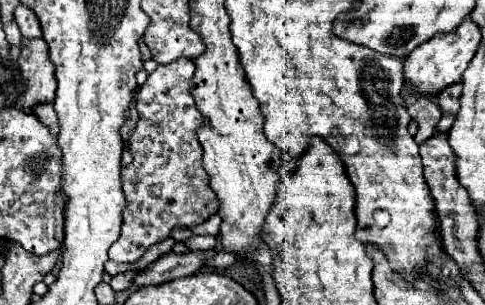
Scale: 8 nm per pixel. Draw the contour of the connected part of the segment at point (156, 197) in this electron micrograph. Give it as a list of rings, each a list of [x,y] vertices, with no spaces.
[[[178,58],[178,62],[158,66],[154,72],[150,72],[148,80],[138,88],[136,110],[140,120],[130,134],[132,164],[122,170],[122,192],[126,198],[126,210],[122,212],[124,224],[120,238],[108,250],[110,260],[136,262],[152,244],[166,240],[172,228],[202,224],[218,212],[218,198],[210,188],[210,176],[202,166],[202,146],[196,136],[196,128],[202,124],[202,120],[190,94],[190,76],[194,76],[192,60]]]

